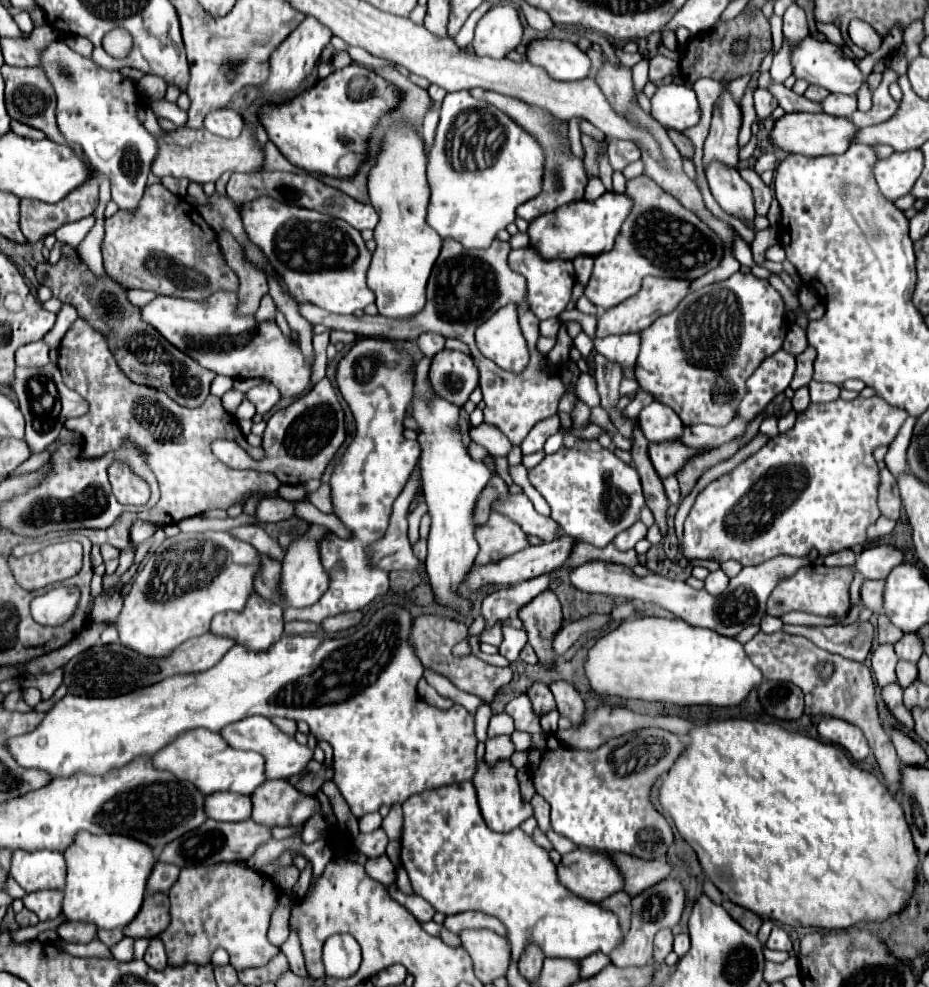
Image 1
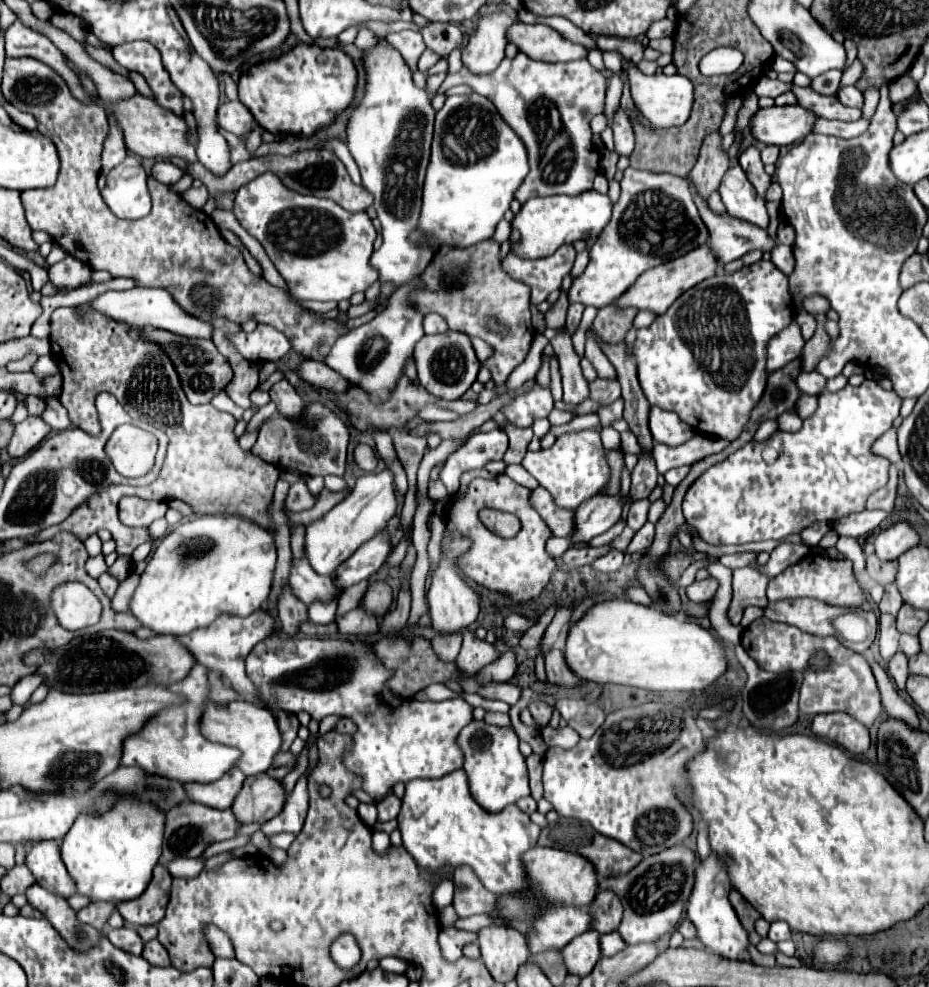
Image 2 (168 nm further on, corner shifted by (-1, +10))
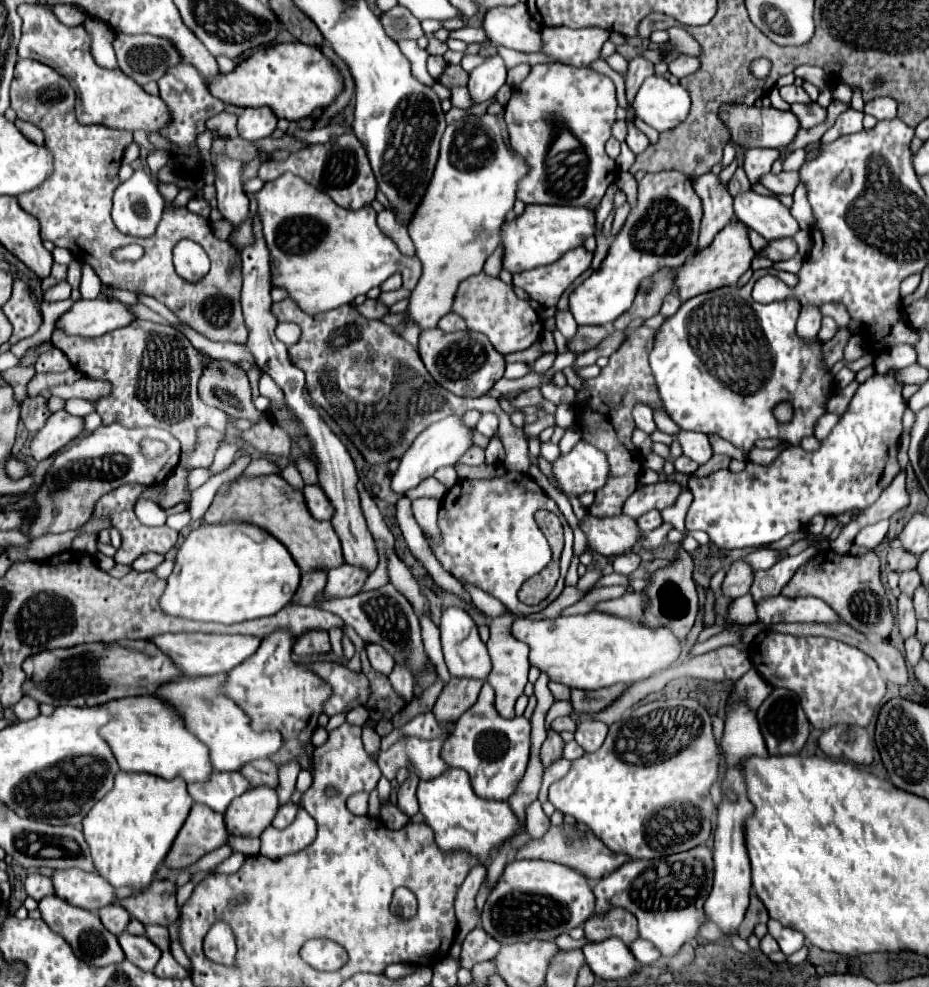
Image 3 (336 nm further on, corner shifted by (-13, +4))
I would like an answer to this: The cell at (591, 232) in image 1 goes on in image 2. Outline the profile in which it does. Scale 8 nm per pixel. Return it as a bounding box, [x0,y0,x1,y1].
[511,189,613,259]

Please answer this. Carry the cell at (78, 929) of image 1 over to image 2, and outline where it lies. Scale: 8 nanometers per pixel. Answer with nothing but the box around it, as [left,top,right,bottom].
[77,903,115,931]

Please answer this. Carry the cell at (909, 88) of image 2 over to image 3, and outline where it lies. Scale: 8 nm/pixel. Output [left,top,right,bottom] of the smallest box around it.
[865,97,897,121]

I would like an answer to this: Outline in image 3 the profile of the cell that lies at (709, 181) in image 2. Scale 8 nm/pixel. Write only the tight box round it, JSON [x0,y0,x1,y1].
[693,175,735,253]

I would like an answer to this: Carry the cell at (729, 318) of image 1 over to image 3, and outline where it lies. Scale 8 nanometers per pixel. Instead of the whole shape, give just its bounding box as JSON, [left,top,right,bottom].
[649,269,835,451]

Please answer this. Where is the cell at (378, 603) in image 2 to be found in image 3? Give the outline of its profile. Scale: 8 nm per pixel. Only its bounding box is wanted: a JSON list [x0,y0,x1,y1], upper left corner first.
[319,585,439,691]

